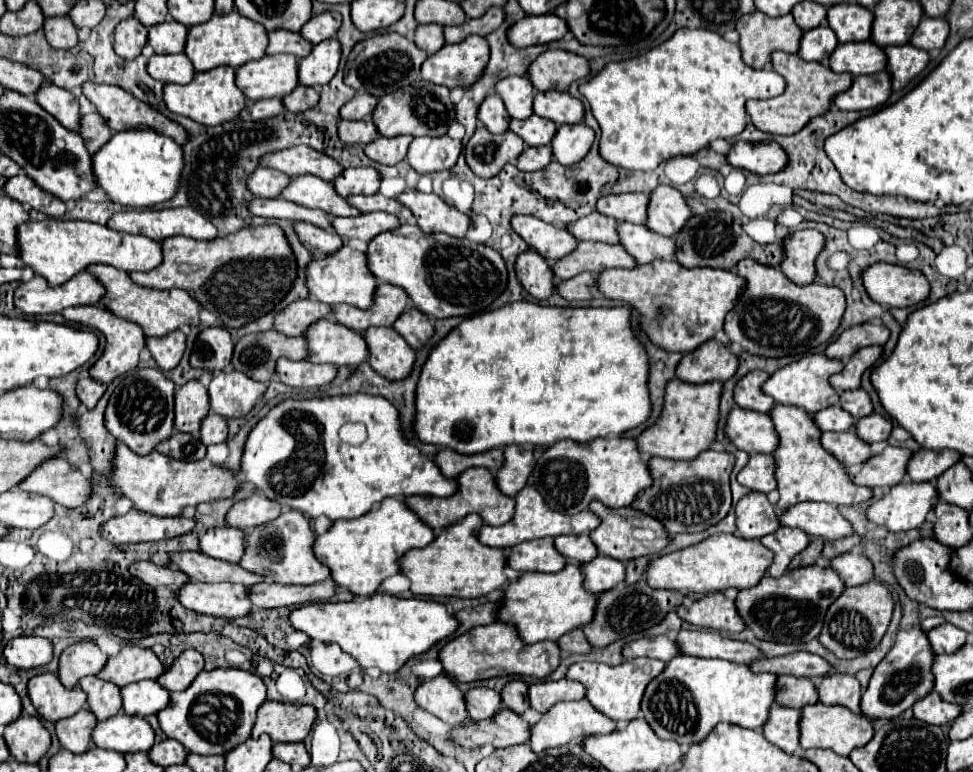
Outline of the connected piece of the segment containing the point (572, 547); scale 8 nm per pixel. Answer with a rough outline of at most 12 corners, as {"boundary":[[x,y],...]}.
{"boundary":[[588,534],[554,538],[568,560],[586,564],[598,556]]}

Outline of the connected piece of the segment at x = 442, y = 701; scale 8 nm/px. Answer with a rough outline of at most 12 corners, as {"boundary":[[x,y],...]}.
{"boundary":[[446,674],[422,682],[414,698],[446,724],[468,718],[464,692]]}

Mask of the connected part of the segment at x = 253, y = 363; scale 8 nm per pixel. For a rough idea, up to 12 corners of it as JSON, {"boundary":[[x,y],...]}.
{"boundary":[[268,330],[240,338],[232,368],[268,384],[276,360],[308,358],[306,336]]}

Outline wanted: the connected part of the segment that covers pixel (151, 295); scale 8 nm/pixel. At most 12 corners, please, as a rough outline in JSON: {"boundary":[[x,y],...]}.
{"boundary":[[96,264],[116,316],[146,336],[200,324],[202,308],[186,290],[148,290],[128,272]]}

